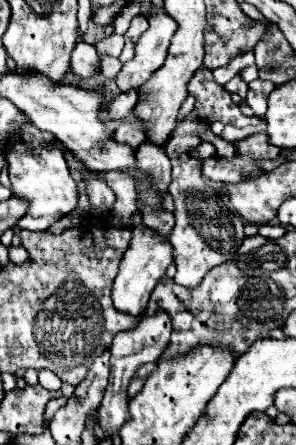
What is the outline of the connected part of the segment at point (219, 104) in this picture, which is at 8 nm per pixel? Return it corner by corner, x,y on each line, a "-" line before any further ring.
204,65
194,73
192,80
188,82
188,90
190,94
196,96
196,110
198,116
206,122
224,122
224,124
232,124
238,128
250,126
250,124
258,124
256,118
246,118
238,106
232,102
230,94
214,82
212,74
208,72

